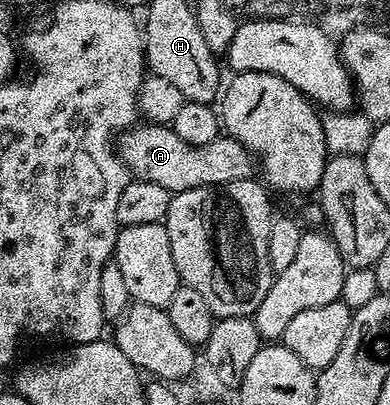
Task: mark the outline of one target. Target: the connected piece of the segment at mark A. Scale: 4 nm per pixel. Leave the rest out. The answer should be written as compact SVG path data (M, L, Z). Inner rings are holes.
M152 122L122 132L117 139L117 150L123 158L123 164L135 179L153 181L172 193L250 179L257 171L256 160L249 149L241 145L241 141L220 137L209 141L209 145L189 145L189 141L181 141L181 137L177 137L170 126Z

